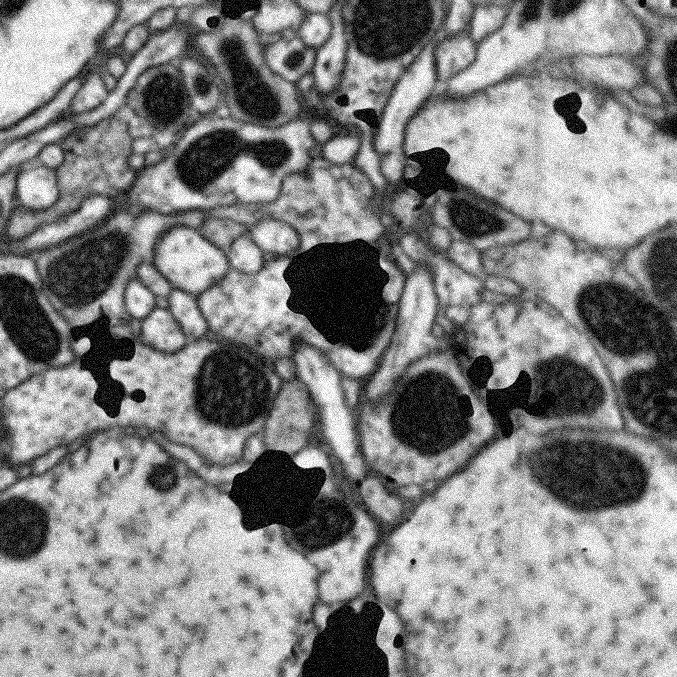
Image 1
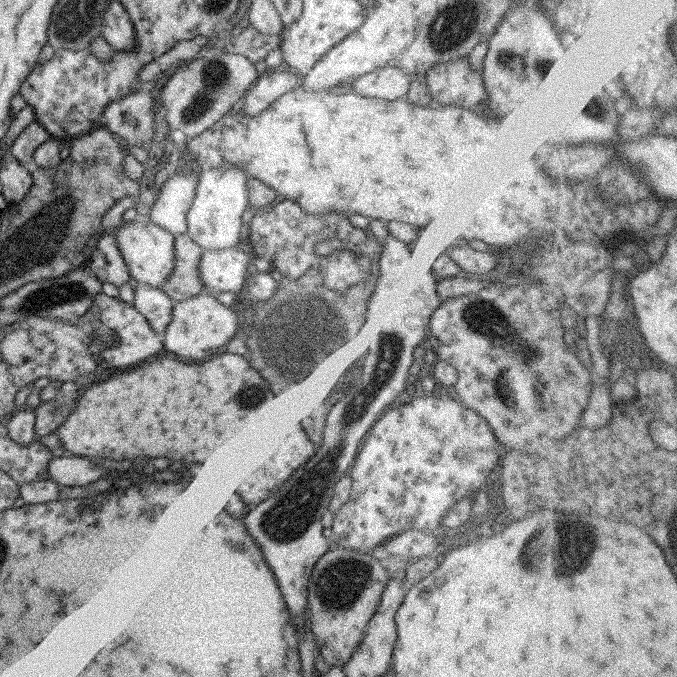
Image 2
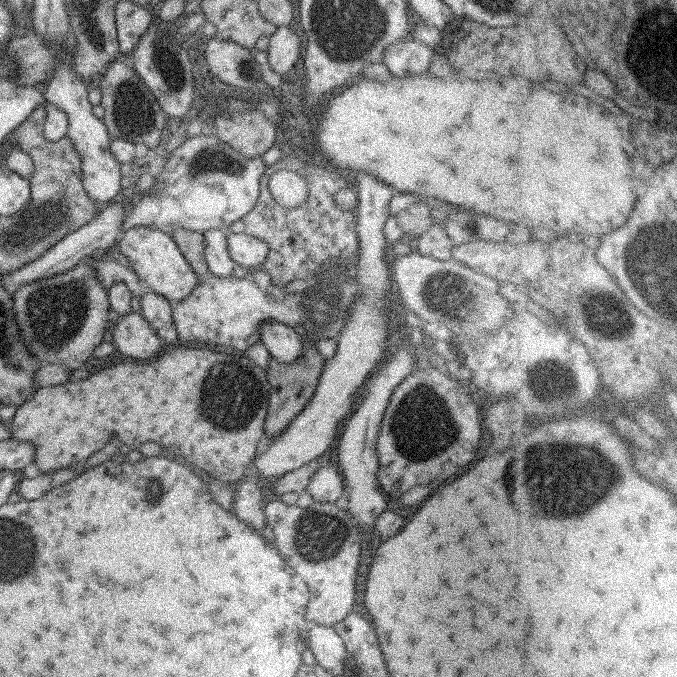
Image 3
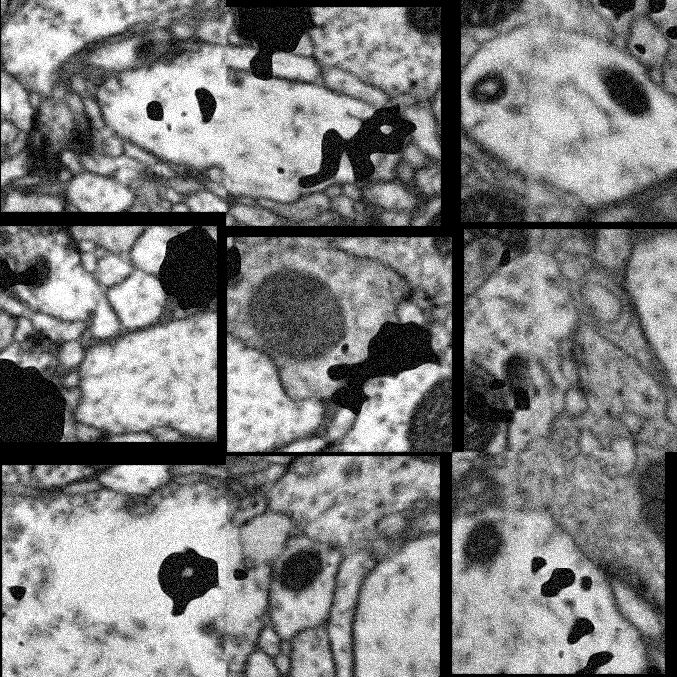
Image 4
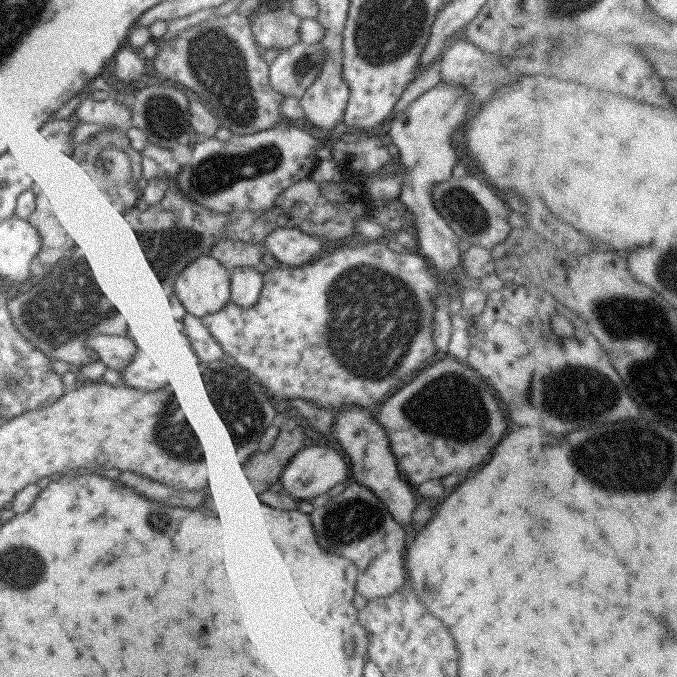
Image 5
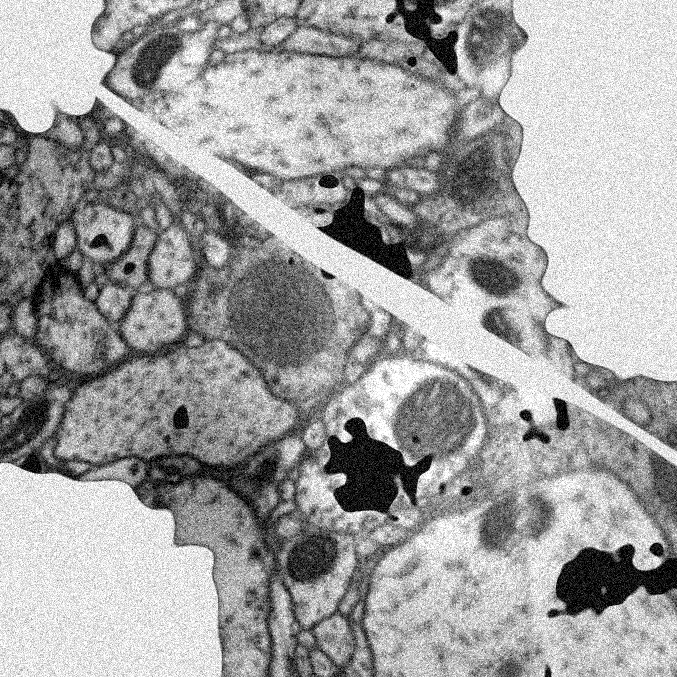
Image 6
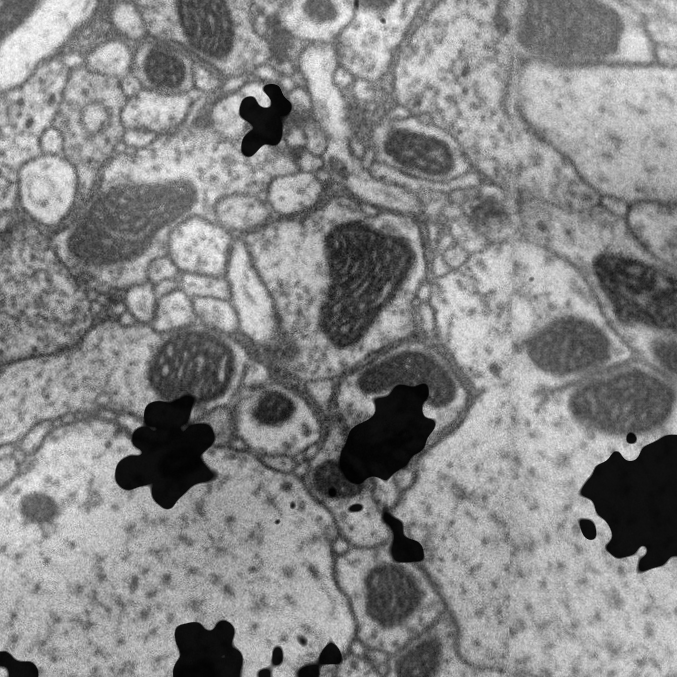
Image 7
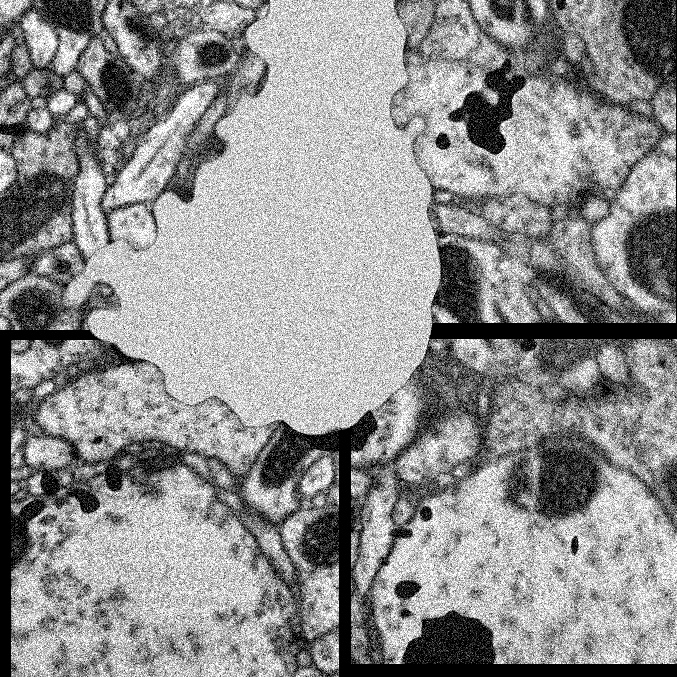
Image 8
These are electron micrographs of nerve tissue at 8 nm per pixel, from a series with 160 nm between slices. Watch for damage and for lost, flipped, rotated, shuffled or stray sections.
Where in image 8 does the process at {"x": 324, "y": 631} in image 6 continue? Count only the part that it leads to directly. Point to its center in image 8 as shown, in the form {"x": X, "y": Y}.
{"x": 377, "y": 531}

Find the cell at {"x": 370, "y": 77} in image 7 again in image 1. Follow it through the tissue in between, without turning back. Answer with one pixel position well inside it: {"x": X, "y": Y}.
{"x": 394, "y": 8}

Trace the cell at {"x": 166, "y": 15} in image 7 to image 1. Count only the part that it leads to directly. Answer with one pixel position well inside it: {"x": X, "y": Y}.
{"x": 255, "y": 96}

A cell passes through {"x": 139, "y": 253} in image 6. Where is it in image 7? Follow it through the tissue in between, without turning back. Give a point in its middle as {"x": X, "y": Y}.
{"x": 237, "y": 213}

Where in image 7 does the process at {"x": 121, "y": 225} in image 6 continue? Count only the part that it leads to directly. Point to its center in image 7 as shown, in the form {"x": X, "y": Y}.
{"x": 199, "y": 246}

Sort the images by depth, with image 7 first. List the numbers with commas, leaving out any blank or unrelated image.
7, 5, 1, 3, 8, 2, 6, 4

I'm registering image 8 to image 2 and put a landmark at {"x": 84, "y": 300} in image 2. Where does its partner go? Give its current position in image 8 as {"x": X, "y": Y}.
{"x": 61, "y": 273}

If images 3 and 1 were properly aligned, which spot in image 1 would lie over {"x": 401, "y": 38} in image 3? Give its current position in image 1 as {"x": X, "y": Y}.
{"x": 425, "y": 31}

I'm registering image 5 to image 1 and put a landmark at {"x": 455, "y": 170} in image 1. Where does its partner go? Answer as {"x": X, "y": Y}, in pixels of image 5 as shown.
{"x": 454, "y": 167}

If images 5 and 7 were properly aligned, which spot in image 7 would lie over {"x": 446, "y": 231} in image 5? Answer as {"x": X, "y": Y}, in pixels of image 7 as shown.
{"x": 420, "y": 188}

